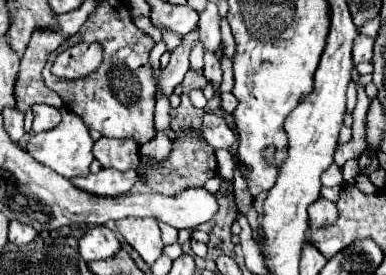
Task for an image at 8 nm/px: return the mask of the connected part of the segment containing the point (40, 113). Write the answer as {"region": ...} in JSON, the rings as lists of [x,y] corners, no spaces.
{"region":[[[33,104],[33,132],[45,132],[55,128],[61,122],[61,112],[57,108],[49,108],[47,104]]]}

